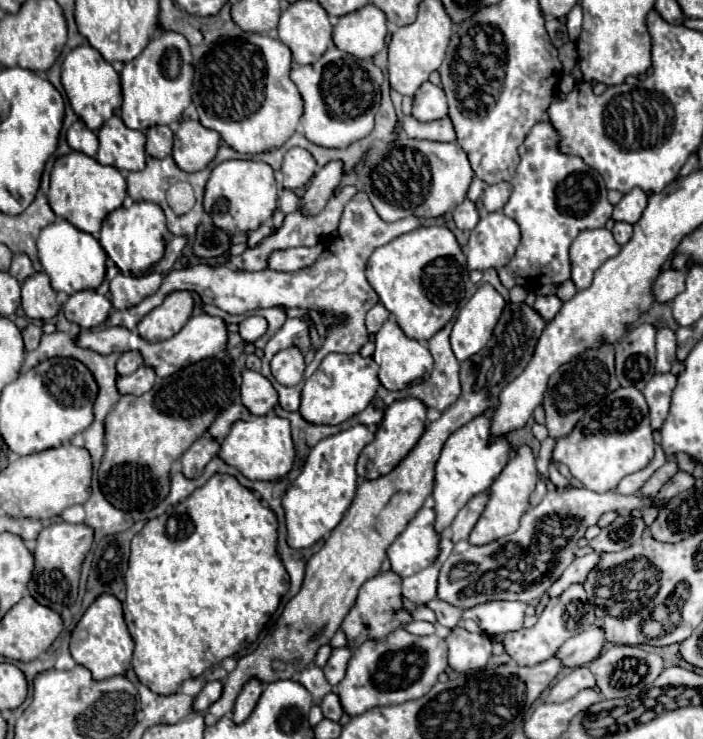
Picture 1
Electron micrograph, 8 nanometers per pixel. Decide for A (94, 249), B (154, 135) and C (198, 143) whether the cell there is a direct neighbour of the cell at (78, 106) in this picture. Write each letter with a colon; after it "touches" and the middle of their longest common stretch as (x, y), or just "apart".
A: apart
B: apart
C: apart

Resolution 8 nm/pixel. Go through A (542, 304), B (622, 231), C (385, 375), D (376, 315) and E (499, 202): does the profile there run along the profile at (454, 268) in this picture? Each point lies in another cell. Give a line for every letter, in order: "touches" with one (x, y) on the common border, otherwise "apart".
A: apart
B: apart
C: touches (404, 331)
D: touches (386, 308)
E: apart

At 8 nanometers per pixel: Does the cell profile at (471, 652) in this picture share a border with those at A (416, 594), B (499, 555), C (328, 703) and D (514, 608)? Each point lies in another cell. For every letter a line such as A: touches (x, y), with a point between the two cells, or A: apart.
A: apart
B: apart
C: apart
D: touches (486, 633)

